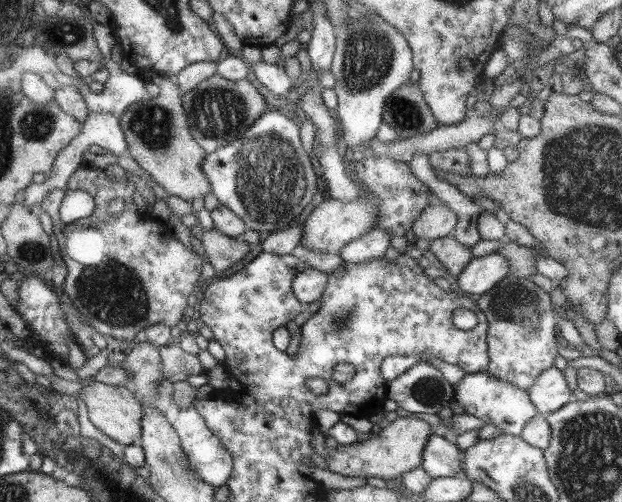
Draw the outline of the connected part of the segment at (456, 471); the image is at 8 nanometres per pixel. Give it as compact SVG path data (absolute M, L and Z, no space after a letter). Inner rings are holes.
M432 432L422 452L421 468L426 470L433 480L457 477L462 472L459 455L460 449L452 439Z

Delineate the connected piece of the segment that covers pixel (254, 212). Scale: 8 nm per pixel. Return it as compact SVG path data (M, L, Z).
M270 108L256 120L242 138L207 154L202 168L210 181L211 191L220 203L239 216L248 228L260 234L272 234L302 223L312 208L314 194L321 189L319 177L311 162L300 139L299 121L285 111Z

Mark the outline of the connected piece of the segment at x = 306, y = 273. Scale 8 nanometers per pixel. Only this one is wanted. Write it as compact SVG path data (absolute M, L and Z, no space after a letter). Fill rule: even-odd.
M307 266L296 275L292 285L293 293L306 307L322 298L328 284L328 279L329 273Z

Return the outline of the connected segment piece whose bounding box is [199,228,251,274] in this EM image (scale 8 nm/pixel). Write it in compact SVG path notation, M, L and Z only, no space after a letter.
M214 228L203 230L199 234L206 259L215 268L217 274L243 259L251 250L250 245L242 238L229 237Z

